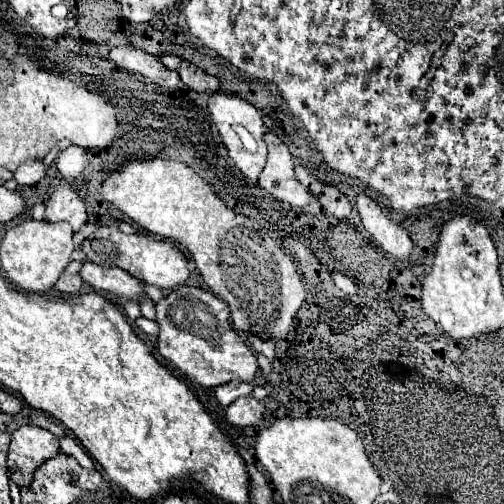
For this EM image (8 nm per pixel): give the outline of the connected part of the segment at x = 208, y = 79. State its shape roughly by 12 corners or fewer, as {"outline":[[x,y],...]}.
{"outline":[[162,54],[166,68],[176,68],[180,80],[194,92],[214,94],[216,76],[206,74],[178,56]]}

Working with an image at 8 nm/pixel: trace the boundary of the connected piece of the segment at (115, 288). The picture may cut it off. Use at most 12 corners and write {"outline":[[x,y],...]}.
{"outline":[[84,262],[80,276],[96,290],[142,302],[146,284],[122,268]]}

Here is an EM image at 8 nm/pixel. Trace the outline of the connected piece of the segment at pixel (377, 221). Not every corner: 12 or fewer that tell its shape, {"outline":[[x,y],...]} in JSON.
{"outline":[[366,194],[356,196],[364,228],[388,254],[404,260],[412,240]]}

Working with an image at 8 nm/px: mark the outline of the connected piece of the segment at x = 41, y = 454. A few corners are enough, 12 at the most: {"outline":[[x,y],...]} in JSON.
{"outline":[[36,426],[16,430],[8,478],[28,488],[36,468],[60,452],[58,438]]}

